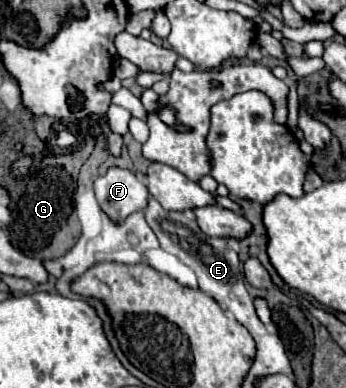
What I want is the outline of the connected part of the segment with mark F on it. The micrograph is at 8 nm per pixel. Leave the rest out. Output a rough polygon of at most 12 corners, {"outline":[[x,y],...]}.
{"outline":[[140,174],[96,178],[102,212],[116,224],[148,206]]}

